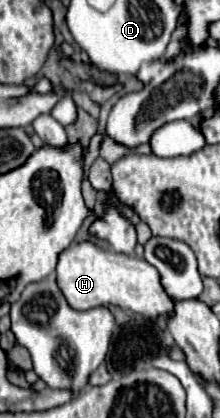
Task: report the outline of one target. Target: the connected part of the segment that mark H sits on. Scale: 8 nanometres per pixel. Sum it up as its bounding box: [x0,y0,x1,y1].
[55,241,175,319]

